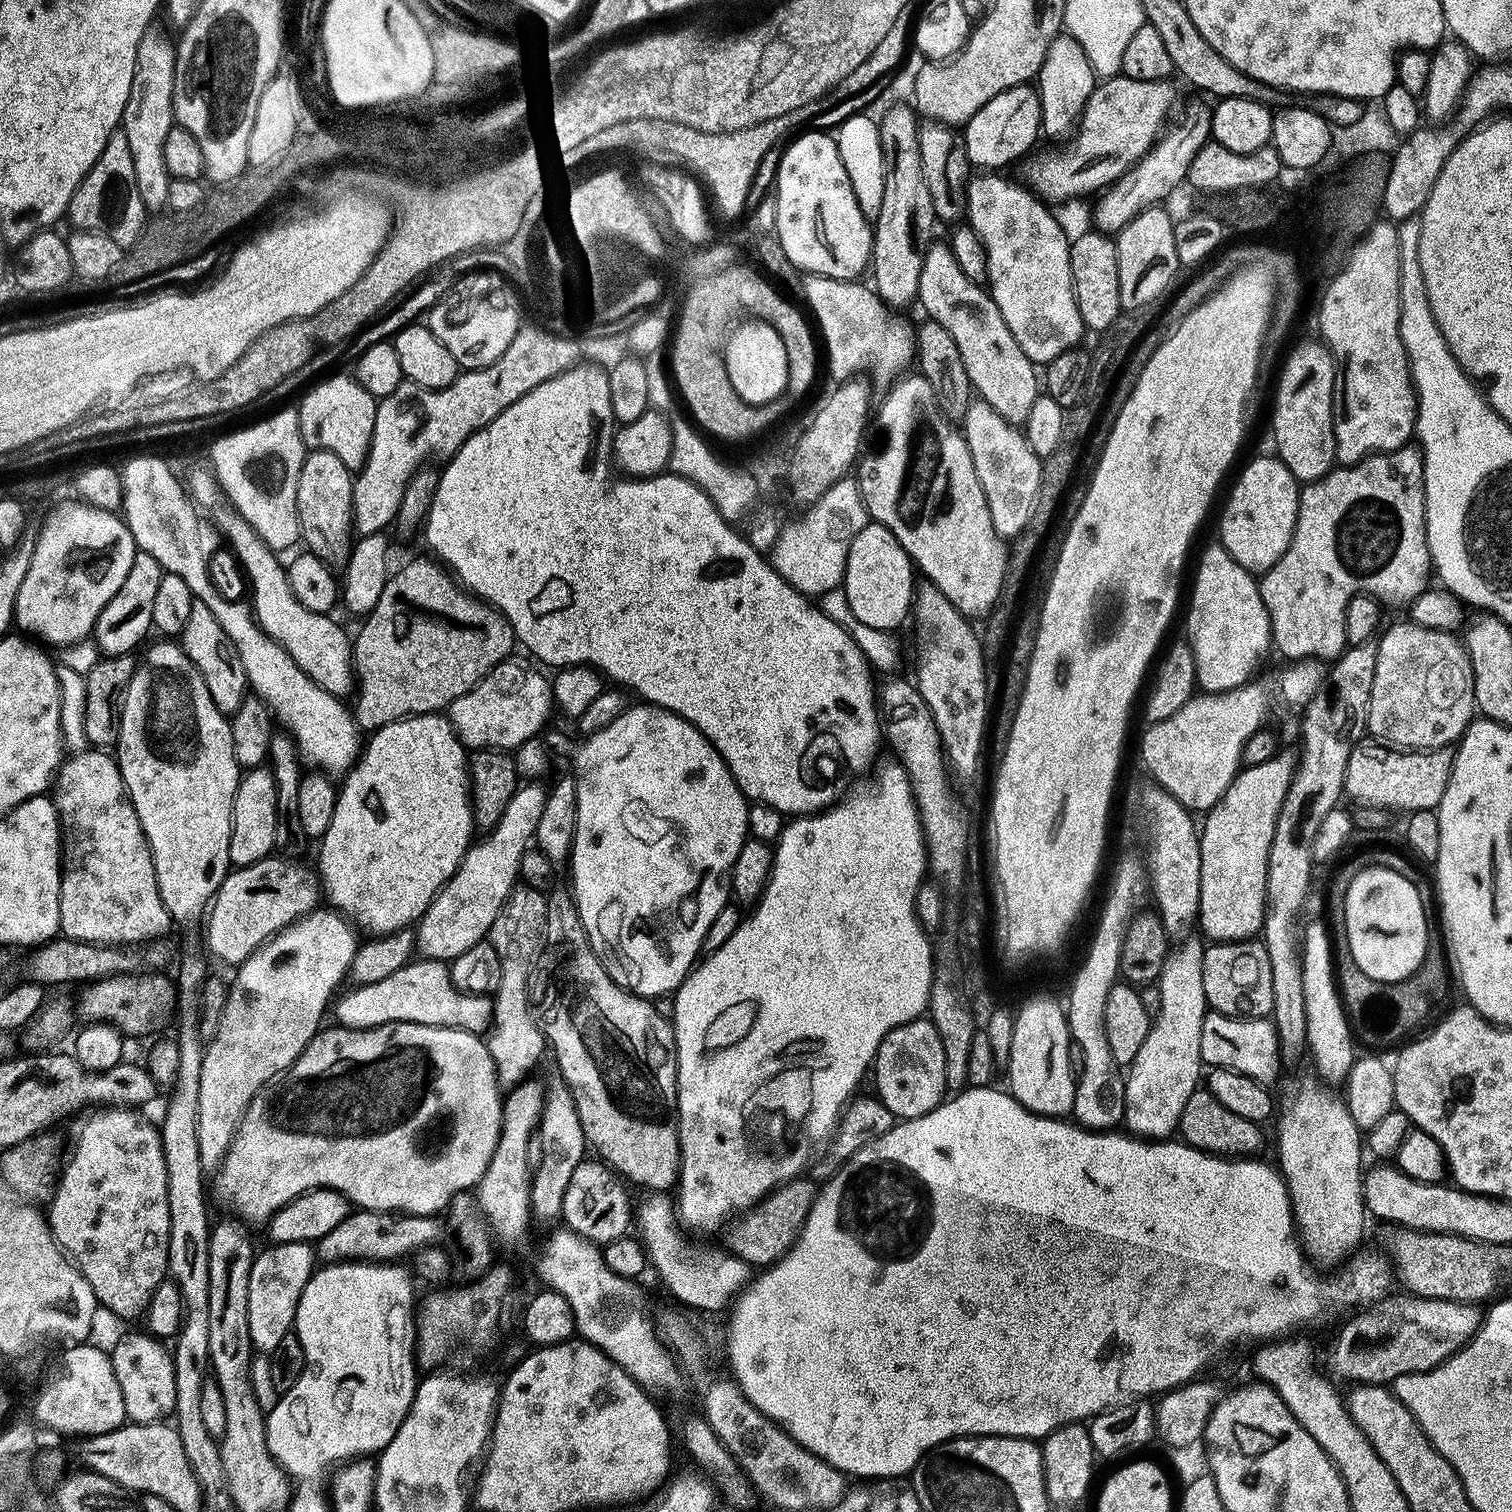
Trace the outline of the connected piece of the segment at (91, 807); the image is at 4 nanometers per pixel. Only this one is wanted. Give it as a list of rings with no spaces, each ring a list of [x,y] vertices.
[[[104,750],[88,751],[92,752],[69,755],[61,763],[50,788],[50,799],[56,805],[62,837],[60,932],[67,939],[87,944],[140,946],[163,937],[160,935],[170,925],[170,917],[158,894],[158,878],[154,874],[154,858],[148,839],[142,830],[142,822],[138,822],[134,806],[128,801],[116,757],[109,753],[107,756]]]

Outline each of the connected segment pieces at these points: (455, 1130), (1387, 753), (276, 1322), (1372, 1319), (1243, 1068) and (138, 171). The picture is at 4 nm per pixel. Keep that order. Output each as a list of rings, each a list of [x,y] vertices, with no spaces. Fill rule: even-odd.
[[[383,1024],[377,1028],[331,1027],[317,1032],[282,1078],[261,1088],[260,1093],[248,1104],[232,1136],[228,1152],[214,1173],[217,1198],[229,1204],[239,1219],[252,1226],[260,1223],[263,1225],[275,1216],[278,1209],[313,1188],[332,1188],[335,1192],[341,1192],[345,1201],[352,1203],[353,1200],[357,1209],[369,1212],[404,1213],[410,1216],[435,1216],[443,1213],[459,1192],[467,1192],[479,1185],[498,1146],[504,1102],[500,1092],[502,1084],[497,1077],[495,1062],[488,1052],[487,1043],[479,1035],[463,1032],[461,1028],[435,1028],[425,1024]]]
[[[1363,738],[1350,754],[1346,768],[1343,795],[1357,800],[1357,805],[1389,810],[1397,808],[1403,814],[1437,809],[1446,794],[1452,773],[1453,753],[1447,747],[1432,751],[1401,750],[1375,738]]]
[[[311,1243],[272,1244],[265,1252],[257,1251],[252,1257],[250,1270],[250,1338],[253,1349],[260,1354],[271,1354],[293,1331],[296,1322],[298,1302],[306,1282],[318,1264],[318,1256]]]
[[[1403,1295],[1377,1301],[1343,1326],[1326,1360],[1333,1379],[1386,1386],[1402,1374],[1428,1372],[1460,1351],[1483,1323],[1484,1314],[1477,1304]]]
[[[1209,1011],[1202,1022],[1201,1058],[1205,1065],[1230,1068],[1265,1086],[1272,1086],[1276,1075],[1282,1071],[1279,1036],[1268,1018],[1223,1016],[1221,1012]]]
[[[149,30],[138,42],[138,54],[134,58],[134,78],[130,86],[130,98],[126,98],[122,131],[130,142],[130,154],[134,158],[134,178],[145,209],[163,209],[168,203],[170,173],[164,165],[162,146],[166,146],[166,134],[174,126],[172,95],[174,94],[174,70],[176,69],[176,45],[173,37]]]

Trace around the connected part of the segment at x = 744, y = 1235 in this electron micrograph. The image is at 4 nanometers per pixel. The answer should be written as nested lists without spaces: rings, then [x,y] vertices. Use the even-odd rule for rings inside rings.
[[[797,1178],[781,1184],[775,1192],[769,1192],[756,1207],[749,1208],[739,1218],[733,1219],[727,1229],[727,1251],[750,1266],[771,1266],[781,1260],[800,1237],[802,1226],[816,1201],[818,1184],[804,1179]]]

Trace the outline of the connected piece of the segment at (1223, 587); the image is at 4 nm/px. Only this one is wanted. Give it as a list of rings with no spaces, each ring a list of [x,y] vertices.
[[[1215,546],[1216,548],[1208,548],[1200,556],[1200,565],[1196,568],[1196,581],[1192,584],[1192,601],[1188,604],[1188,635],[1187,639],[1190,641],[1192,647],[1193,658],[1196,661],[1196,674],[1198,677],[1198,684],[1205,693],[1209,692],[1229,692],[1232,688],[1239,688],[1253,679],[1252,671],[1260,664],[1260,659],[1267,654],[1268,648],[1273,647],[1272,642],[1272,620],[1268,616],[1266,606],[1260,597],[1260,585],[1254,579],[1253,573],[1247,572],[1242,565],[1236,561],[1222,546]]]

